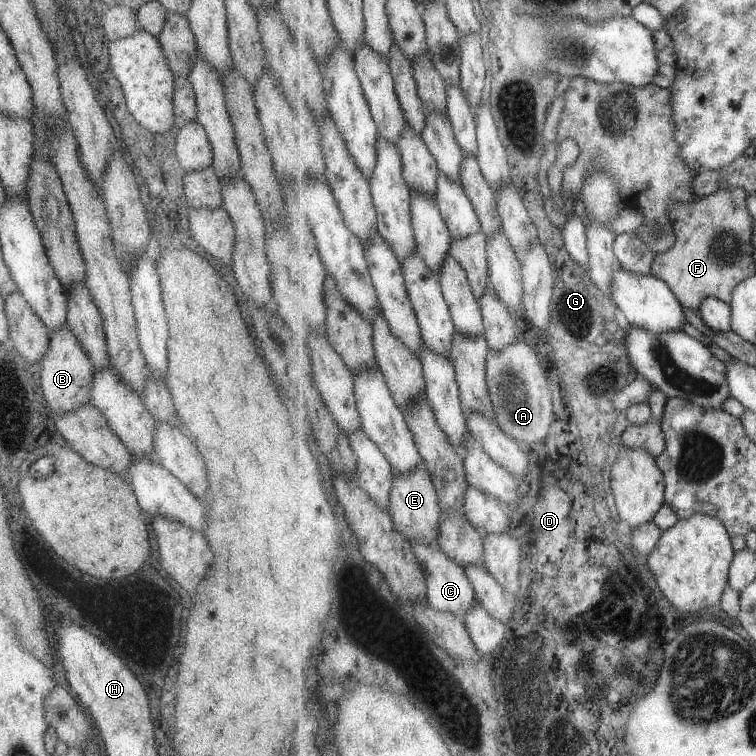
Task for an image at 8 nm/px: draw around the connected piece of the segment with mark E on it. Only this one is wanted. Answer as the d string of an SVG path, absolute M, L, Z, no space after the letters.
M425 459L417 464L409 474L394 476L391 488L391 514L397 530L412 540L419 540L423 544L439 544L439 526L441 526L442 510L437 498L435 484L431 480L431 472L427 472Z

